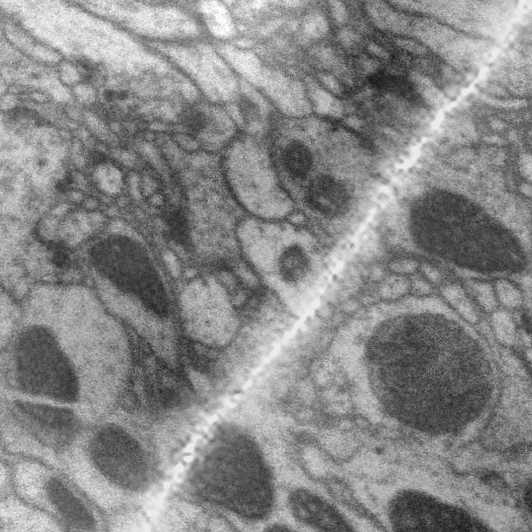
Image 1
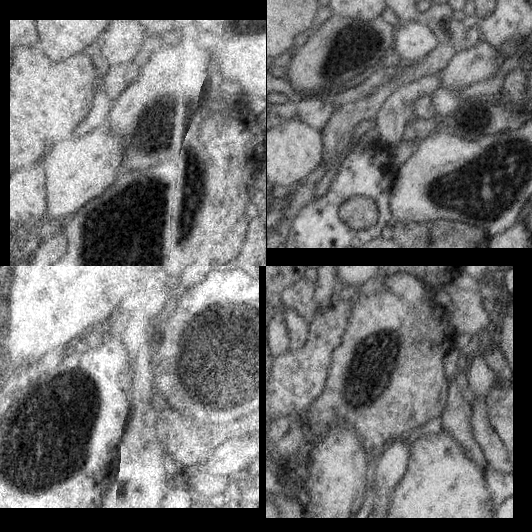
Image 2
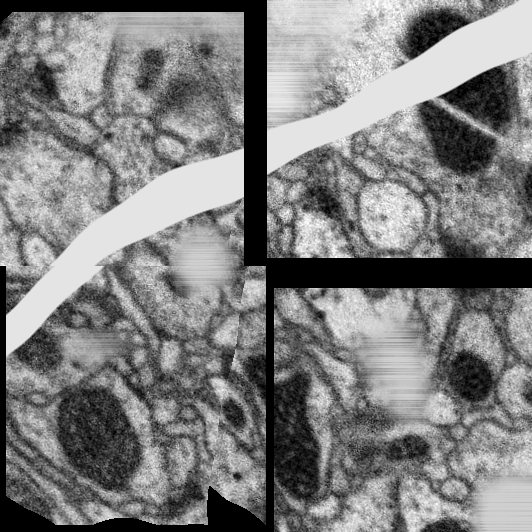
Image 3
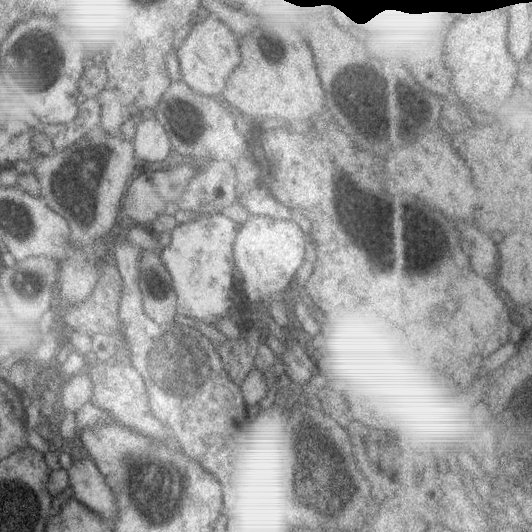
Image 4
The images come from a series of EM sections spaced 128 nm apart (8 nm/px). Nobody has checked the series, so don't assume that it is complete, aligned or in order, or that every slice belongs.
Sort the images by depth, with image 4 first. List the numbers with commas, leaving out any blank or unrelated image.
4, 3, 2, 1

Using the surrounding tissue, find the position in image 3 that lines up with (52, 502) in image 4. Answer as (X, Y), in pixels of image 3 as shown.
(64, 323)

